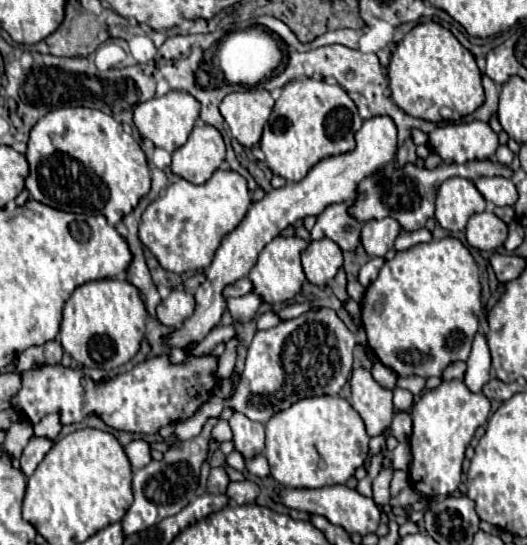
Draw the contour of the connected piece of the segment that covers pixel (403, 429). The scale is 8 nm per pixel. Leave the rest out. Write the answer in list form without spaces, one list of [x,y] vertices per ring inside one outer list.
[[[407,411],[395,413],[393,423],[391,423],[391,435],[395,435],[397,441],[401,441],[401,443],[409,441],[409,437],[411,437],[411,415]]]

